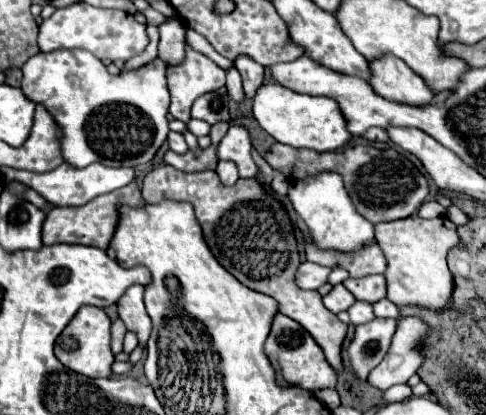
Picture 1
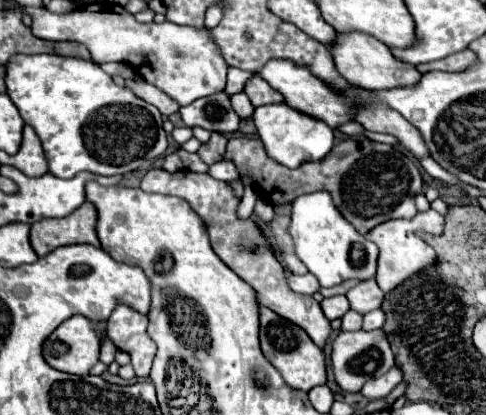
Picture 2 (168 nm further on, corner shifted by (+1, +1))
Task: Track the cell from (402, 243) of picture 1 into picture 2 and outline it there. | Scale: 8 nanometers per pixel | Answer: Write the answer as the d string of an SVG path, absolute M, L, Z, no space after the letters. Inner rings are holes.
M429 209L425 213L417 213L413 219L391 219L383 225L377 225L371 229L365 237L371 239L379 247L379 267L377 267L377 283L383 289L383 293L391 293L395 287L399 287L403 281L411 279L413 275L425 271L427 267L435 265L437 253L431 245L427 245L415 231L429 231L433 235L443 233L443 215Z

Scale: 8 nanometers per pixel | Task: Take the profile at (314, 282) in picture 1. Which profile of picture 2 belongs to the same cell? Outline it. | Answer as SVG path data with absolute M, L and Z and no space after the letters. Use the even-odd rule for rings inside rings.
M289 273L287 281L289 281L289 285L291 285L291 289L293 289L293 291L303 293L303 295L313 295L315 291L319 291L319 289L321 289L319 281L317 281L317 279L315 279L315 275L311 275L311 273L305 273L305 275Z

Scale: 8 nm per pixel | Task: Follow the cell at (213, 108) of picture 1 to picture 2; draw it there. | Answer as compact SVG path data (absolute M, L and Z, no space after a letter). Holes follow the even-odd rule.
M219 91L209 97L201 97L195 103L179 109L183 123L187 127L203 127L207 131L233 133L239 125L239 115L233 111L229 103L227 91Z

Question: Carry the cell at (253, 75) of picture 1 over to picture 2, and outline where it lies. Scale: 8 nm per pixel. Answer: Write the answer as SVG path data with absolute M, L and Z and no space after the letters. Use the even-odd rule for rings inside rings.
M253 75L245 83L245 93L247 93L249 101L253 103L253 107L269 105L269 103L281 103L283 101L283 95L279 91L275 91L261 75Z

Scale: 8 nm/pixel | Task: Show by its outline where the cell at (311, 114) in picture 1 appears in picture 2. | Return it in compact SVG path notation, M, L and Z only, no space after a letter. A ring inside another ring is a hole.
M285 101L257 107L253 113L253 121L255 121L257 133L267 149L267 155L271 155L271 159L275 159L277 163L281 163L289 169L295 169L307 161L323 159L331 151L333 141L335 141L333 129L327 123L289 107L289 103L285 103Z

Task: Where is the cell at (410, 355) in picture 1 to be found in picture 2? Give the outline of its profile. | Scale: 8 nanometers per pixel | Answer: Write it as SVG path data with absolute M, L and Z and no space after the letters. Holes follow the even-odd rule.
M393 365L385 375L381 377L375 377L371 379L367 385L363 385L361 393L367 397L367 399L383 399L387 397L399 383L403 381L403 371L399 365Z

